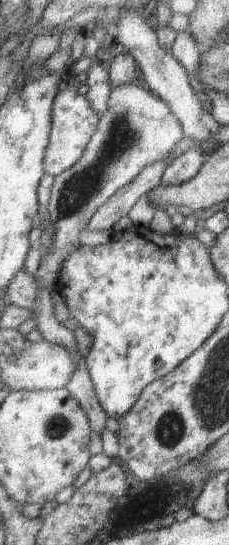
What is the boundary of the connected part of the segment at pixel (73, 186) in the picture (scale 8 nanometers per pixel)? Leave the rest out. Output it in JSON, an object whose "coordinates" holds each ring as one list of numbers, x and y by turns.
{"coordinates":[[137,84,121,85,112,89,109,110,101,117,97,132,93,135,84,157,64,174,57,175,51,189,49,200,49,216,55,226,54,248,49,252,44,250,37,279,48,291,58,291,58,280,61,267,70,254,77,250,79,232,92,221,99,207,107,202,117,191,130,185,141,171,156,162,164,161,178,144,185,138,184,126,169,108,169,105,151,90,145,90]]}

